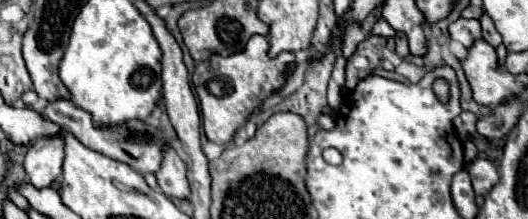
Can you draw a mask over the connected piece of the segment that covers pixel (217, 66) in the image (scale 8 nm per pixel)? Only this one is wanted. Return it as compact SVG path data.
M253 36L247 42L247 48L243 52L231 54L231 56L219 56L213 54L209 60L201 62L191 80L195 86L195 92L199 96L199 106L203 114L203 130L207 140L215 144L229 144L237 130L249 120L249 116L271 98L277 88L285 86L287 72L293 72L297 68L295 54L293 52L281 52L277 58L265 56L269 50L269 42L265 36Z

